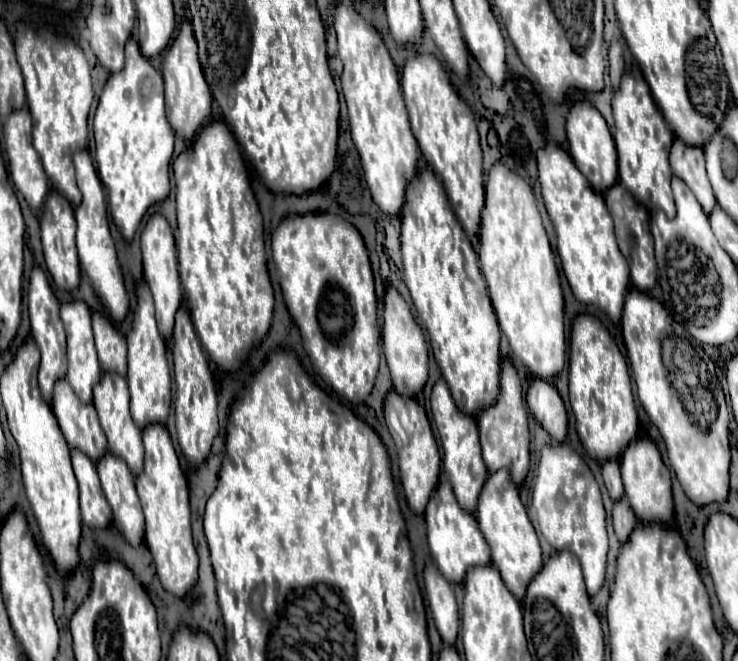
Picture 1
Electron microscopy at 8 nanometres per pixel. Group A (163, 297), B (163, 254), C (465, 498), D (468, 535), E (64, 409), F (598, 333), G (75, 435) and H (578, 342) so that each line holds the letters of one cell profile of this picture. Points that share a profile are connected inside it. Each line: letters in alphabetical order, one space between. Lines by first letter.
A B
C
D
E G
F H

